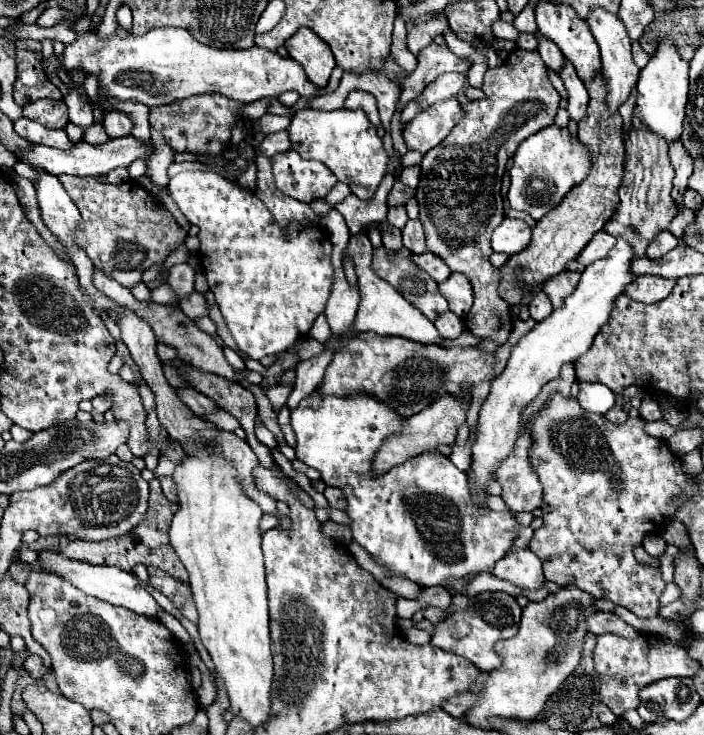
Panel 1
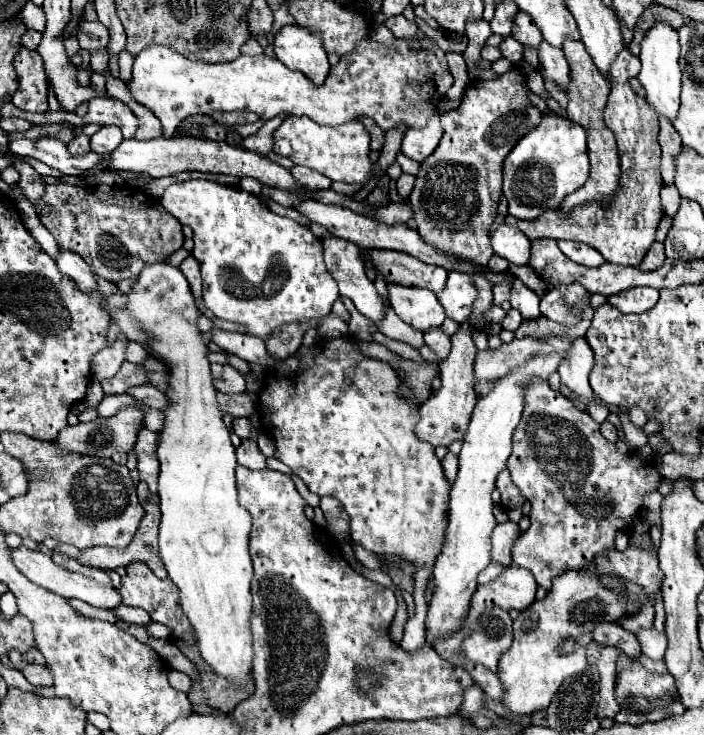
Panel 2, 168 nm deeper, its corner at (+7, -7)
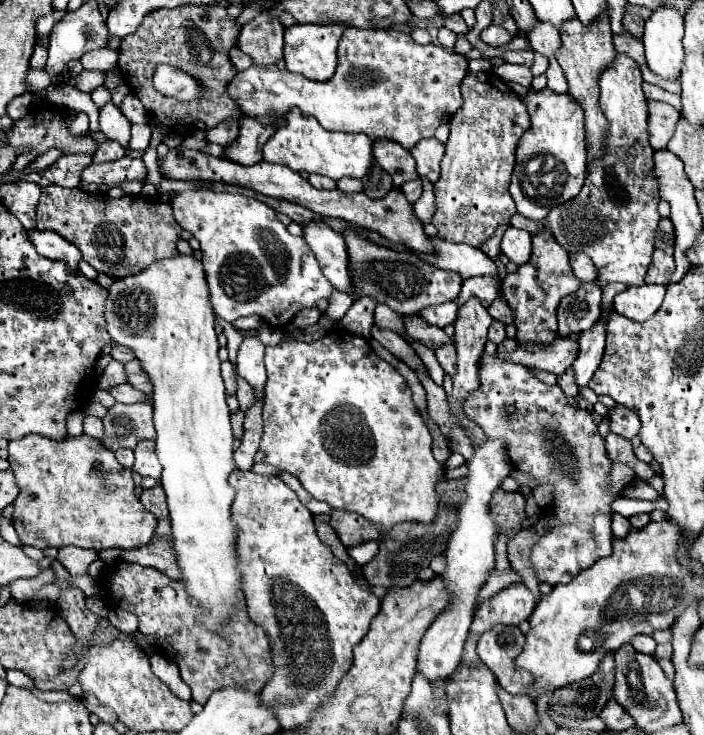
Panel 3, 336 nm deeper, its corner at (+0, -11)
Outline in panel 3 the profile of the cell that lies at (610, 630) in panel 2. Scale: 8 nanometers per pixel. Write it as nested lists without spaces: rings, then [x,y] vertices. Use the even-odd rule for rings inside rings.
[[[636,636],[630,644],[642,654],[654,654],[654,650],[656,650],[656,642],[652,636]]]

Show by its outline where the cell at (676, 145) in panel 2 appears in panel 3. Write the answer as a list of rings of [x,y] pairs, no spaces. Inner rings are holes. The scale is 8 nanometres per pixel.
[[[648,100],[648,134],[650,134],[650,146],[654,150],[666,148],[670,136],[674,134],[678,118],[680,114],[674,106],[666,102]]]

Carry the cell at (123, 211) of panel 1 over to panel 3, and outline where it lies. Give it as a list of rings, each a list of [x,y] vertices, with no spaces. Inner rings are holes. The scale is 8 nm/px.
[[[50,184],[42,188],[36,206],[36,228],[54,230],[72,242],[82,258],[96,270],[112,278],[124,278],[148,268],[154,260],[174,258],[182,228],[172,216],[172,208],[162,200],[144,200],[142,196],[110,198],[108,194],[88,194],[80,188],[62,188]]]

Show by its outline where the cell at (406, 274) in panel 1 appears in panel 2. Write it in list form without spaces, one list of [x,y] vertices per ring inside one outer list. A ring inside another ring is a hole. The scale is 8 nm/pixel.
[[[393,282],[387,284],[387,290],[395,314],[409,326],[427,332],[443,324],[445,320],[443,306],[439,304],[437,296],[431,290],[415,288],[415,286],[409,288]]]

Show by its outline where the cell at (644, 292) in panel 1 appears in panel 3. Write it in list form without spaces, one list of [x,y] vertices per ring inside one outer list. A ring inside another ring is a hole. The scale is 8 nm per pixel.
[[[630,286],[614,296],[614,310],[634,322],[648,320],[664,300],[664,286]]]

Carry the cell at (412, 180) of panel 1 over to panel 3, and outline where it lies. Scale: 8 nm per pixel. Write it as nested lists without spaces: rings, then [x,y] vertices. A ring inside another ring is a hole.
[[[410,180],[410,182],[402,184],[402,192],[408,198],[408,202],[414,204],[422,196],[422,180]]]

